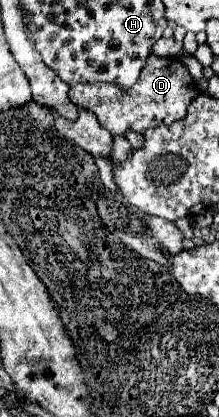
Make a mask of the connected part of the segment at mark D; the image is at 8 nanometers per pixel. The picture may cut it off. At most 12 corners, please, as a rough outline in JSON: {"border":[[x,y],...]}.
{"border":[[149,55],[139,81],[71,85],[111,135],[171,125],[199,95],[179,59]]}

